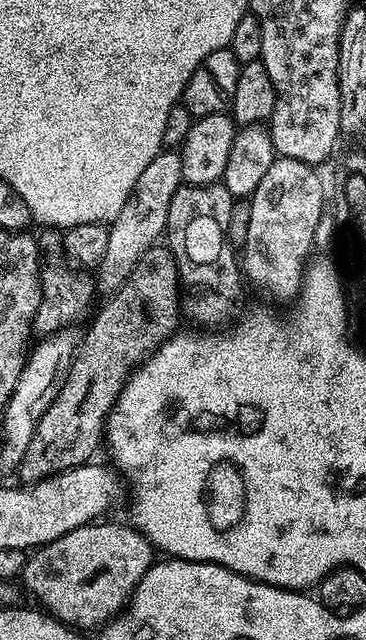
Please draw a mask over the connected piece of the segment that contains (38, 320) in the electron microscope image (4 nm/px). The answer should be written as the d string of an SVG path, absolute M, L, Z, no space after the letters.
M44 228L39 231L38 245L42 265L40 268L40 303L36 314L32 318L32 326L40 336L51 336L67 331L75 322L80 322L84 317L89 317L93 309L92 297L96 294L97 283L91 282L89 275L77 272L71 265L66 264L64 257L64 236L59 229Z

